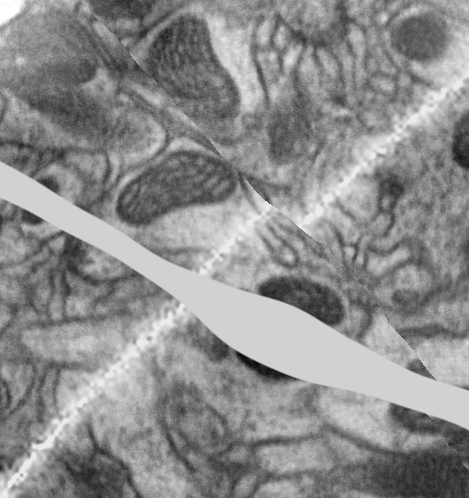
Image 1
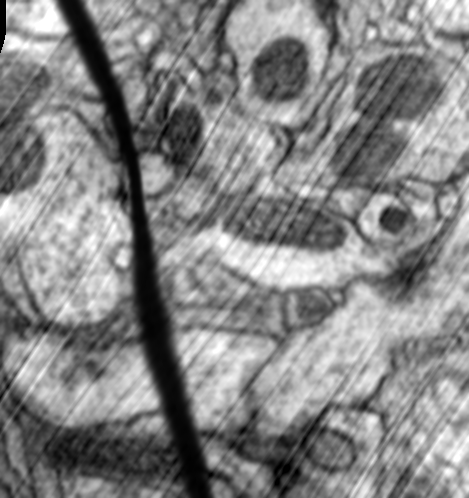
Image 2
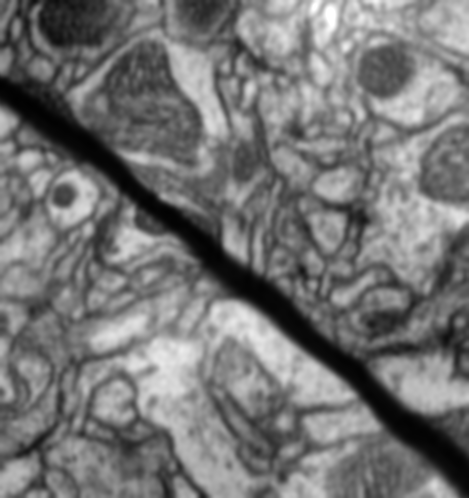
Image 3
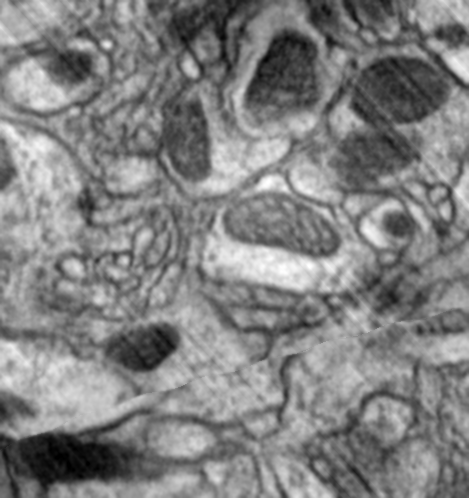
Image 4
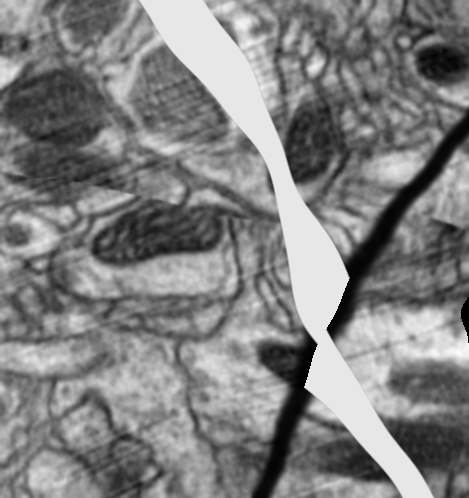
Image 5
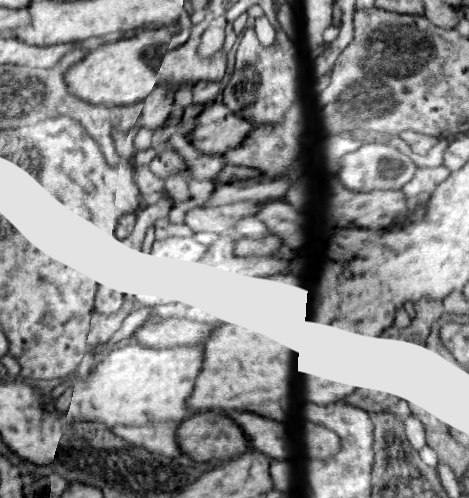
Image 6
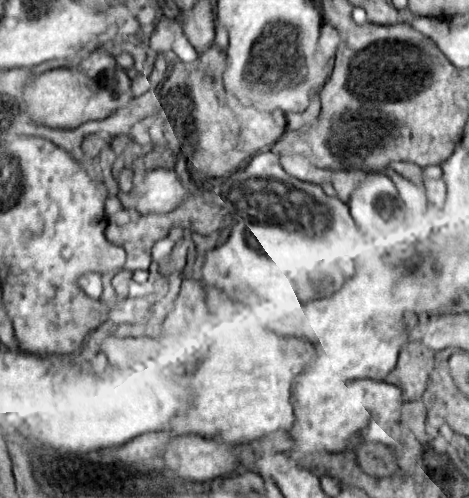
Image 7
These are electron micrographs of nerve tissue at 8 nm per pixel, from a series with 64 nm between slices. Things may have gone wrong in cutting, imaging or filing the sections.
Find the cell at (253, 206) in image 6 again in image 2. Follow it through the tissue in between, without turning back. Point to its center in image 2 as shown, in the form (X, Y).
(278, 267)

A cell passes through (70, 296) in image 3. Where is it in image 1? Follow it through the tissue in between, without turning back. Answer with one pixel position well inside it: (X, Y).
(39, 298)

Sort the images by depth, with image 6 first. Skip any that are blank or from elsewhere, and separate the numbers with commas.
6, 2, 7, 4, 5, 1, 3

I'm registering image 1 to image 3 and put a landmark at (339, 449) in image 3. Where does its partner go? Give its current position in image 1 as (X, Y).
(297, 478)

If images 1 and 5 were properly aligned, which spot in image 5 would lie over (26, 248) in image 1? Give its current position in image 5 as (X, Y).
(10, 269)

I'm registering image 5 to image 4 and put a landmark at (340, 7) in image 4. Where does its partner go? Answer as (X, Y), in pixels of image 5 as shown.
(118, 21)

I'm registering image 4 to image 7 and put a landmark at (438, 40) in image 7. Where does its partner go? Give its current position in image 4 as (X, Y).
(446, 59)

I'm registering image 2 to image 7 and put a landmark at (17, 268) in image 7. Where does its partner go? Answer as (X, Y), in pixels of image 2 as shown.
(36, 241)

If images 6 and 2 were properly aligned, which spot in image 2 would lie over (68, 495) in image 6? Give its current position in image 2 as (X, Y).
(87, 488)

